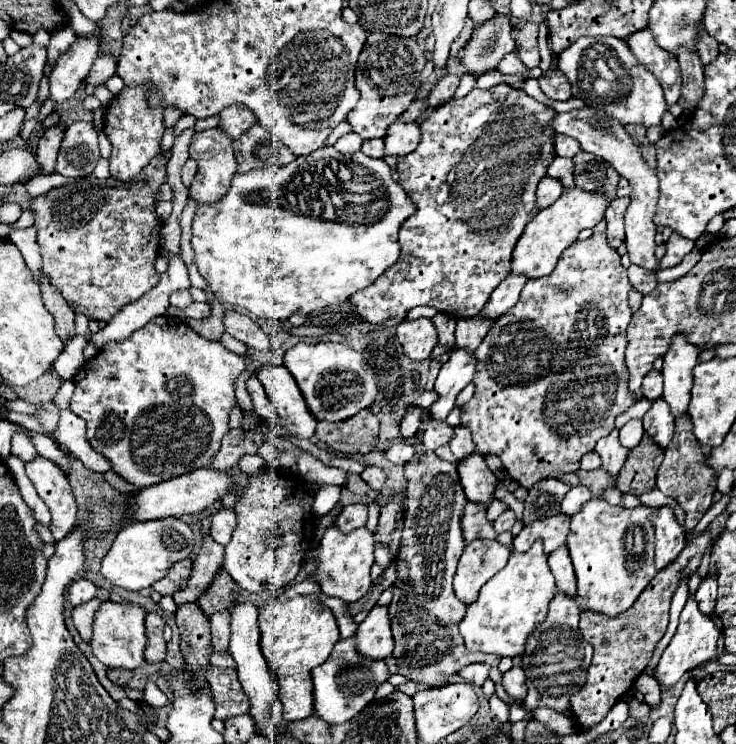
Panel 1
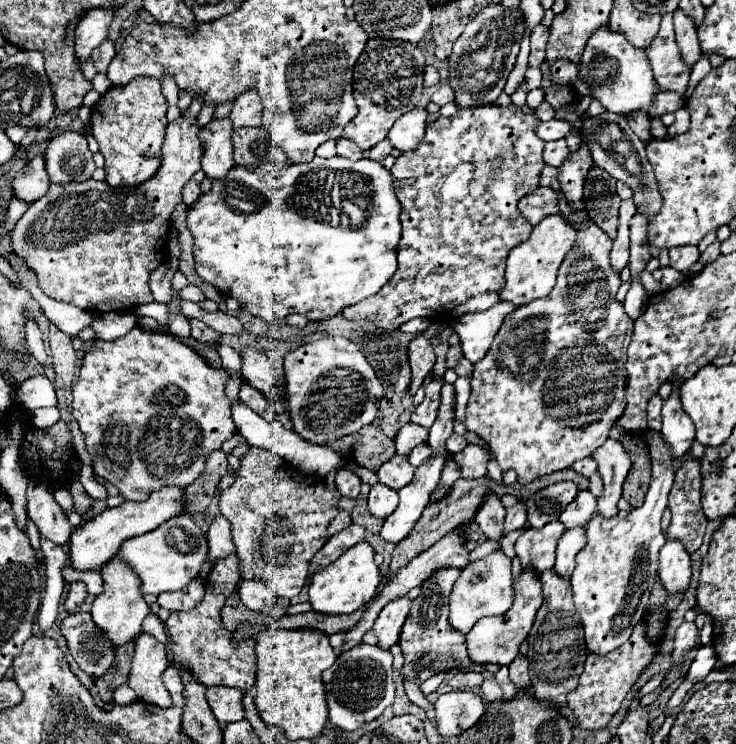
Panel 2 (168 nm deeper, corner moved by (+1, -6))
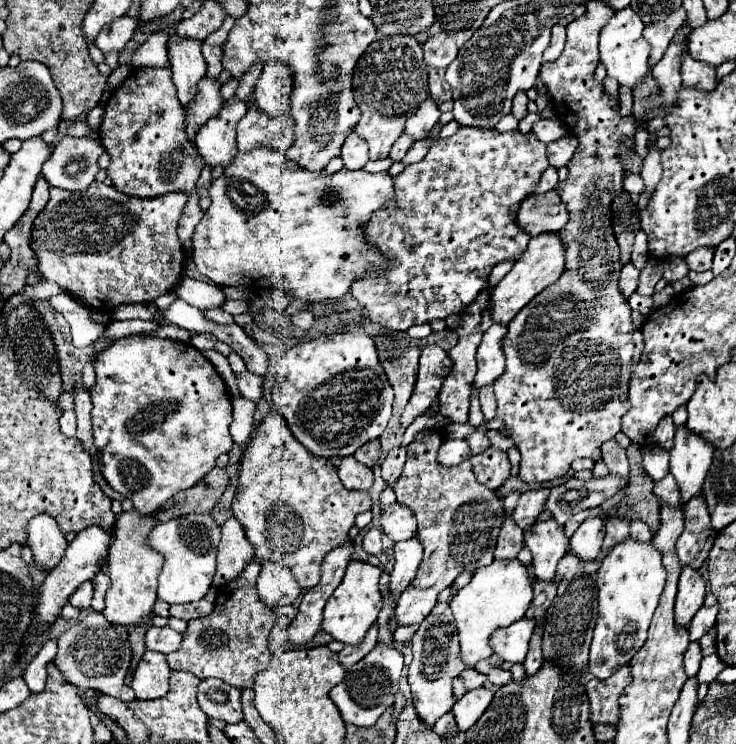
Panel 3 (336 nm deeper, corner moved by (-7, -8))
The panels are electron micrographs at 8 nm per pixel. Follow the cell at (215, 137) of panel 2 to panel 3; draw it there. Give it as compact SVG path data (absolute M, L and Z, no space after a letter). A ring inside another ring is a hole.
M231 97L229 101L223 101L219 113L197 131L195 145L207 165L227 167L231 163L231 159L237 153L235 127L245 113L247 103L237 97Z

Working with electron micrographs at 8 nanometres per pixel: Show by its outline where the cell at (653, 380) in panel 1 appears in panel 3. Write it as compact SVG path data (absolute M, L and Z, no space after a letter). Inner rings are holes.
M665 417L661 423L659 423L659 429L655 431L655 441L661 449L665 451L671 451L673 447L673 437L675 437L675 425L671 421L671 417Z

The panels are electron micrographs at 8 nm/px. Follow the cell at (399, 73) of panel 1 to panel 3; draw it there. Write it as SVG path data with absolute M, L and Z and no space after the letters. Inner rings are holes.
M389 35L377 37L359 57L353 69L353 97L361 109L361 119L355 127L369 143L369 159L385 159L393 143L405 129L407 117L427 99L427 65L423 65L423 51L415 37Z

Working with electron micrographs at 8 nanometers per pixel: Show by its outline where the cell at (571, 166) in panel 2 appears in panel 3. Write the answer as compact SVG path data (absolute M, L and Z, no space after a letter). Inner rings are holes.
M589 1L587 13L573 23L567 25L567 43L559 59L551 63L543 63L541 81L553 97L559 119L565 127L577 137L579 145L573 159L567 163L569 175L565 181L555 185L555 193L561 197L569 211L569 223L559 231L559 239L565 247L565 271L511 325L507 327L507 335L503 337L503 353L505 353L505 373L495 381L495 397L497 397L497 417L501 417L507 425L509 439L517 443L521 451L521 471L519 477L527 483L543 483L563 477L571 463L581 457L599 459L601 445L613 439L621 431L621 417L629 411L631 403L627 397L629 377L633 365L639 361L643 351L641 331L631 323L631 307L623 301L623 295L617 289L619 281L619 245L613 235L611 211L597 211L611 207L613 199L623 191L623 175L625 169L619 161L621 147L635 145L635 123L633 115L623 117L619 113L619 101L611 99L605 93L603 83L595 83L595 67L599 63L599 31L605 27L609 17L613 15L603 1Z

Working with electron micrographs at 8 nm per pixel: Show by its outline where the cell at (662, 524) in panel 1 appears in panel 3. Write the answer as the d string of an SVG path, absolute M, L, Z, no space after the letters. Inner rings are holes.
M683 569L679 577L679 591L675 601L675 623L677 627L689 627L695 613L703 607L705 583L701 573L695 569Z

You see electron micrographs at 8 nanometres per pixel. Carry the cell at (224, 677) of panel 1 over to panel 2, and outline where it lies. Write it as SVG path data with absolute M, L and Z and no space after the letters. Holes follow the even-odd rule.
M213 685L213 687L207 687L205 695L207 695L207 703L211 705L213 715L219 723L233 723L233 721L241 721L245 717L241 689Z

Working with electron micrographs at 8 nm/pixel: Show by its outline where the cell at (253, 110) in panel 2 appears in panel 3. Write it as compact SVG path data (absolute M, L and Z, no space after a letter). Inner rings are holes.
M269 61L255 85L255 103L267 115L279 115L289 111L289 99L293 91L293 71L283 61Z

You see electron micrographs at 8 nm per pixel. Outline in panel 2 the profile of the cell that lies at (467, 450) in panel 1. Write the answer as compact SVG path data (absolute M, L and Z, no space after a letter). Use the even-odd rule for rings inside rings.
M467 445L463 451L455 453L453 459L459 465L461 477L479 479L487 473L487 457L479 445Z

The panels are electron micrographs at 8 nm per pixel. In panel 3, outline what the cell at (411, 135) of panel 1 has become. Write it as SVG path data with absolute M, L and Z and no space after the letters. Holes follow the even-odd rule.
M427 97L427 99L419 105L417 113L407 119L405 133L411 133L417 141L427 139L427 133L429 133L431 127L439 121L439 115L441 115L441 111L439 111L437 103L435 103L431 97Z

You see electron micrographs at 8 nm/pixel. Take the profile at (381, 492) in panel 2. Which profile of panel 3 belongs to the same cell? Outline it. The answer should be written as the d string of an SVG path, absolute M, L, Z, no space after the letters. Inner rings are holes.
M395 503L381 515L381 527L383 533L393 541L407 541L417 533L417 521L411 509L403 509L403 505Z

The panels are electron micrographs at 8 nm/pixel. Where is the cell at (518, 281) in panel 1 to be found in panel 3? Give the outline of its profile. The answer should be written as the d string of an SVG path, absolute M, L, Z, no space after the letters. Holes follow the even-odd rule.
M493 323L483 335L483 341L477 349L477 375L473 381L477 391L485 385L493 385L505 371L505 357L501 349L501 339L505 333L507 327Z

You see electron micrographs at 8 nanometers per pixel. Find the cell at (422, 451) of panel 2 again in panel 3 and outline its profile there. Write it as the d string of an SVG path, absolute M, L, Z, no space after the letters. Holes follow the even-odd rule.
M447 439L443 449L439 449L439 463L443 465L459 465L471 457L471 449L465 439Z

